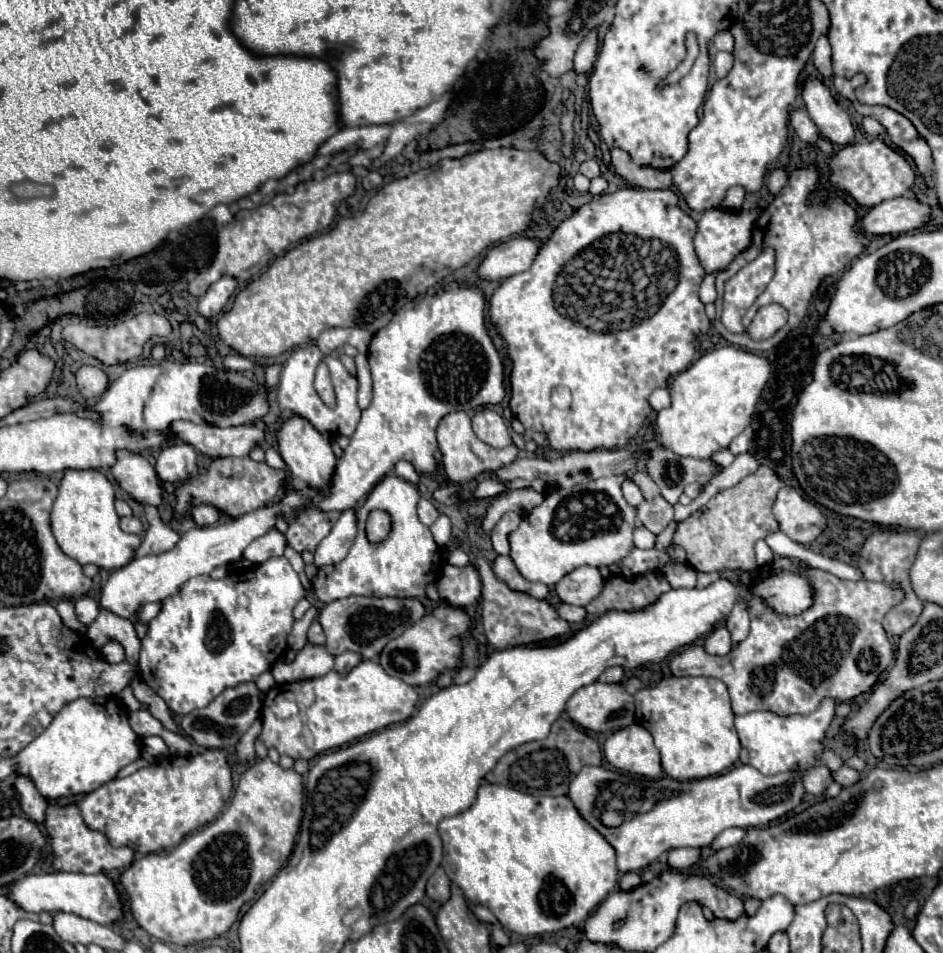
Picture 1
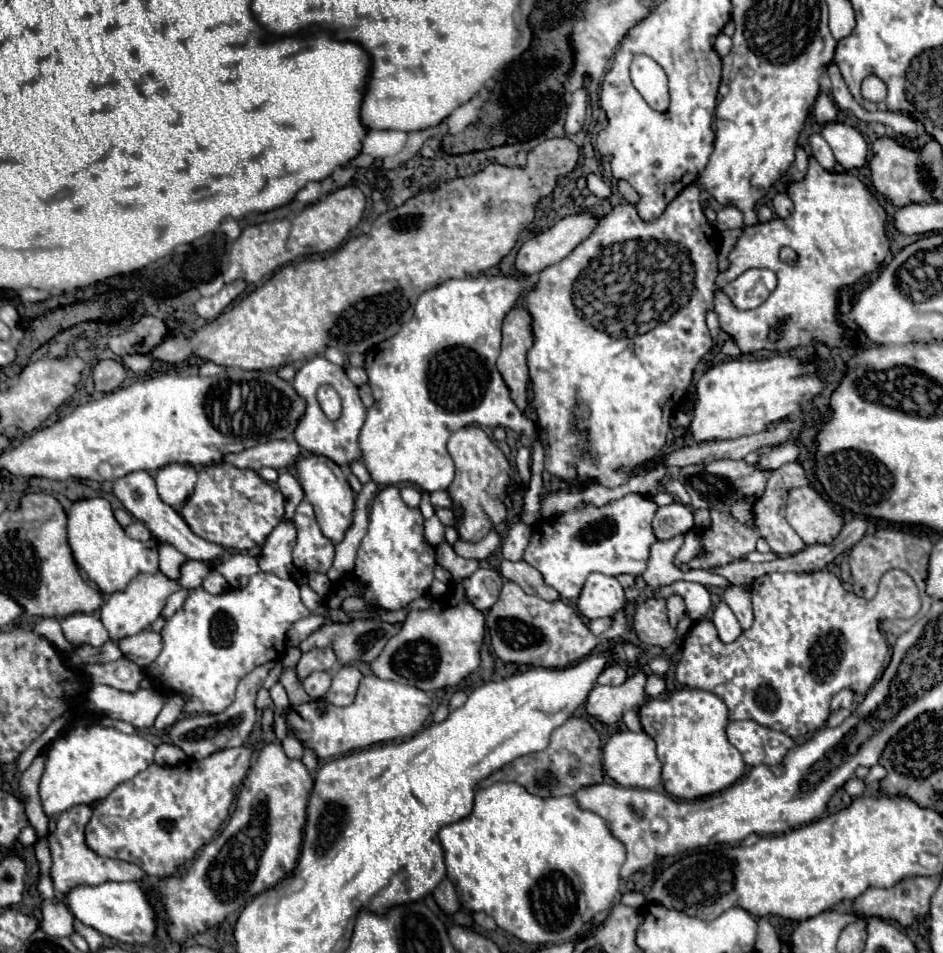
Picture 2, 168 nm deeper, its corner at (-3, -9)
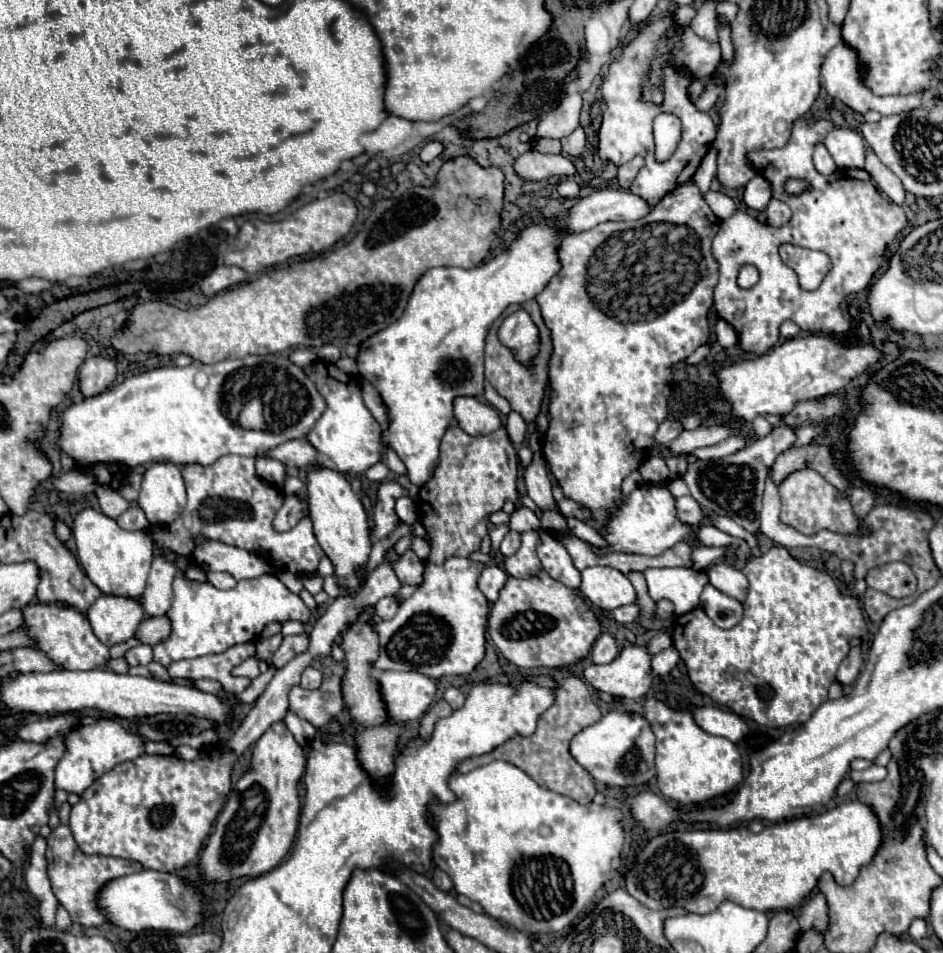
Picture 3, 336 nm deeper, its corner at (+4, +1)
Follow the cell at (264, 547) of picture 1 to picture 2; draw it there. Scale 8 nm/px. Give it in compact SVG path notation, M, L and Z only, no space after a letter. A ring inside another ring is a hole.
M293 520L281 522L269 536L267 542L257 556L259 568L263 572L271 572L279 578L293 578L293 562L291 562L291 550L297 540L297 528Z

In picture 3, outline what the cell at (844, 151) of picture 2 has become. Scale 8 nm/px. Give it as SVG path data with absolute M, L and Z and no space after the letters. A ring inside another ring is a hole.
M834 126L826 134L824 144L838 168L864 168L866 146L864 138L856 130Z

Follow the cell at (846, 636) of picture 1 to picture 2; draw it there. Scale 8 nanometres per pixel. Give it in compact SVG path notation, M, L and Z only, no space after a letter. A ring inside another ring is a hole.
M827 570L809 574L763 574L753 582L751 592L745 586L727 586L723 592L723 602L737 616L739 624L743 626L743 634L735 642L725 644L719 640L711 620L697 620L681 642L683 656L677 664L675 676L689 688L707 690L719 696L729 708L729 720L755 720L757 724L783 732L791 738L801 738L805 732L821 730L829 718L829 702L839 690L853 688L855 694L867 694L867 690L885 670L889 656L887 640L879 632L879 622L883 618L913 618L921 608L919 590L913 578L903 570L885 572L873 600L863 600L853 592L847 592L841 580Z

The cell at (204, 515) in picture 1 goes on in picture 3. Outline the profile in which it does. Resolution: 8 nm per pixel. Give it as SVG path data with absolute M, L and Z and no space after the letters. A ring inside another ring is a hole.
M222 456L218 462L210 466L200 466L200 464L188 464L182 468L186 492L188 492L188 502L186 510L166 528L160 530L150 530L148 534L152 540L162 548L162 550L172 550L184 556L184 538L202 534L212 540L220 540L250 552L266 552L278 566L280 562L286 568L298 576L302 574L312 574L318 568L320 558L324 556L324 550L320 548L312 522L308 516L304 516L292 530L288 532L274 532L272 528L272 518L282 506L282 492L268 482L262 482L262 478L256 478L254 470L256 458L246 458L246 456Z

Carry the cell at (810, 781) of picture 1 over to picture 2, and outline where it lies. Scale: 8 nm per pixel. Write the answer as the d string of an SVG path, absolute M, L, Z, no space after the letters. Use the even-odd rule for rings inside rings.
M851 778L849 784L845 784L845 792L851 796L851 798L859 798L865 790L865 782L859 780L859 778Z

